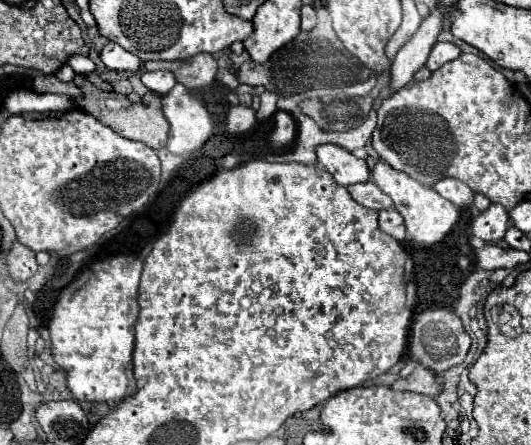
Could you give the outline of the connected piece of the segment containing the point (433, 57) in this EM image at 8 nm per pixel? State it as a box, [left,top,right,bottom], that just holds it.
[426,43,462,71]

